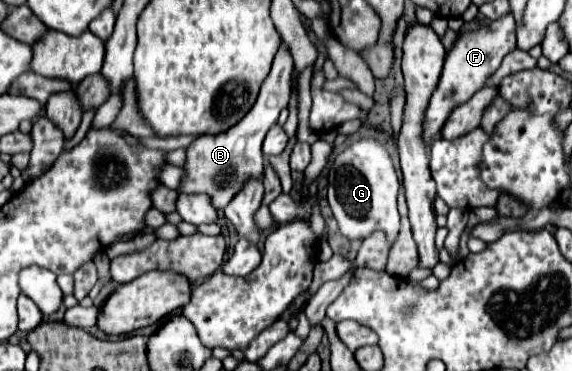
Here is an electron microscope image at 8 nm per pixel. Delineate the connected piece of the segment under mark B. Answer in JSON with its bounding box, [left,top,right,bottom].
[177,49,293,211]

